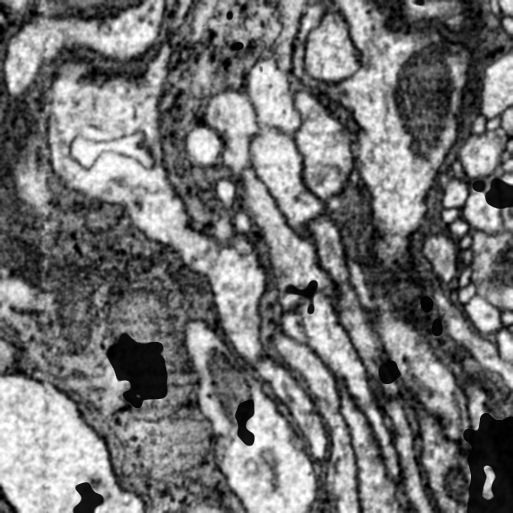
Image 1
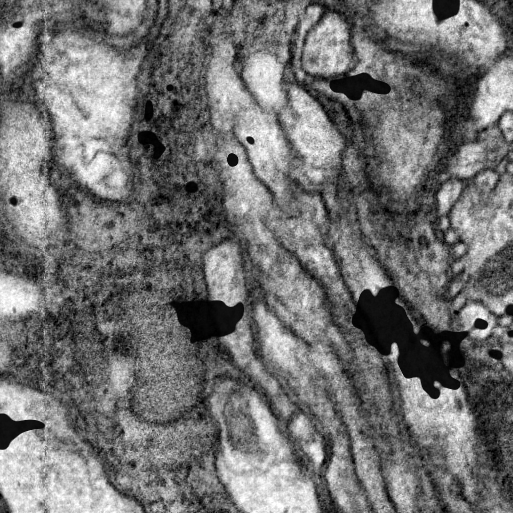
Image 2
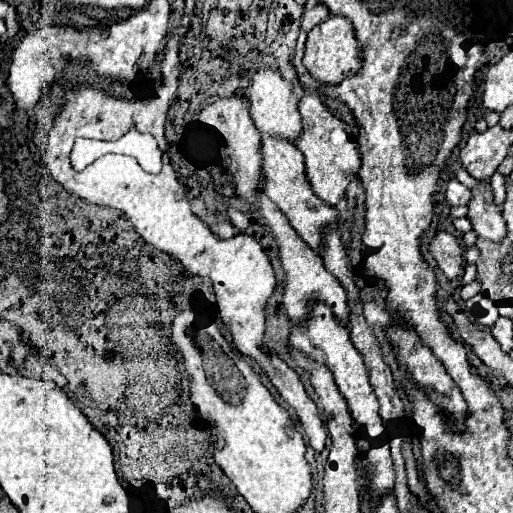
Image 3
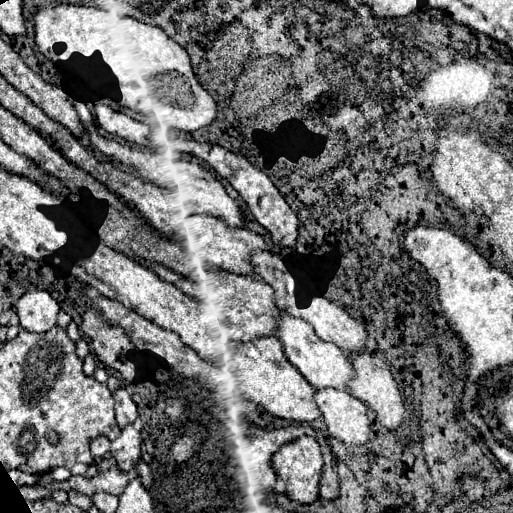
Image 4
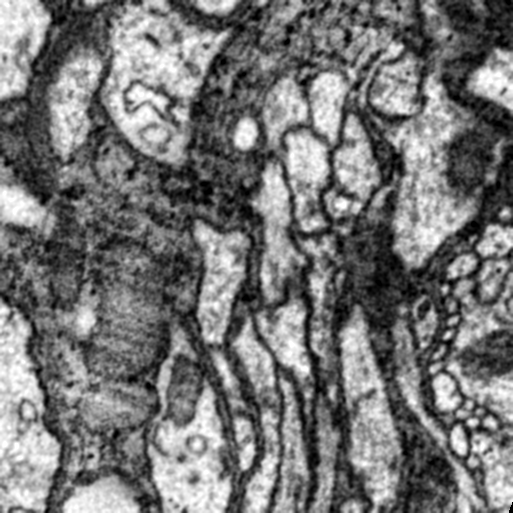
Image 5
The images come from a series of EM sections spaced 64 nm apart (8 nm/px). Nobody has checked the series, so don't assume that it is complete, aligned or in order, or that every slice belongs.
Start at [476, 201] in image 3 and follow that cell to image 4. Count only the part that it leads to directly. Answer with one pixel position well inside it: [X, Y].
[100, 445]

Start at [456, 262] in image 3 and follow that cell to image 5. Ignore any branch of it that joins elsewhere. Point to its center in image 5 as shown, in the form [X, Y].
[425, 318]

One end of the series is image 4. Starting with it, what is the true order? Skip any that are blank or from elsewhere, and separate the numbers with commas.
4, 2, 5, 1, 3

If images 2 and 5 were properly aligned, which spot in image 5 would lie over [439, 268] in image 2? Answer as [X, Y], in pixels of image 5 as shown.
[423, 332]

